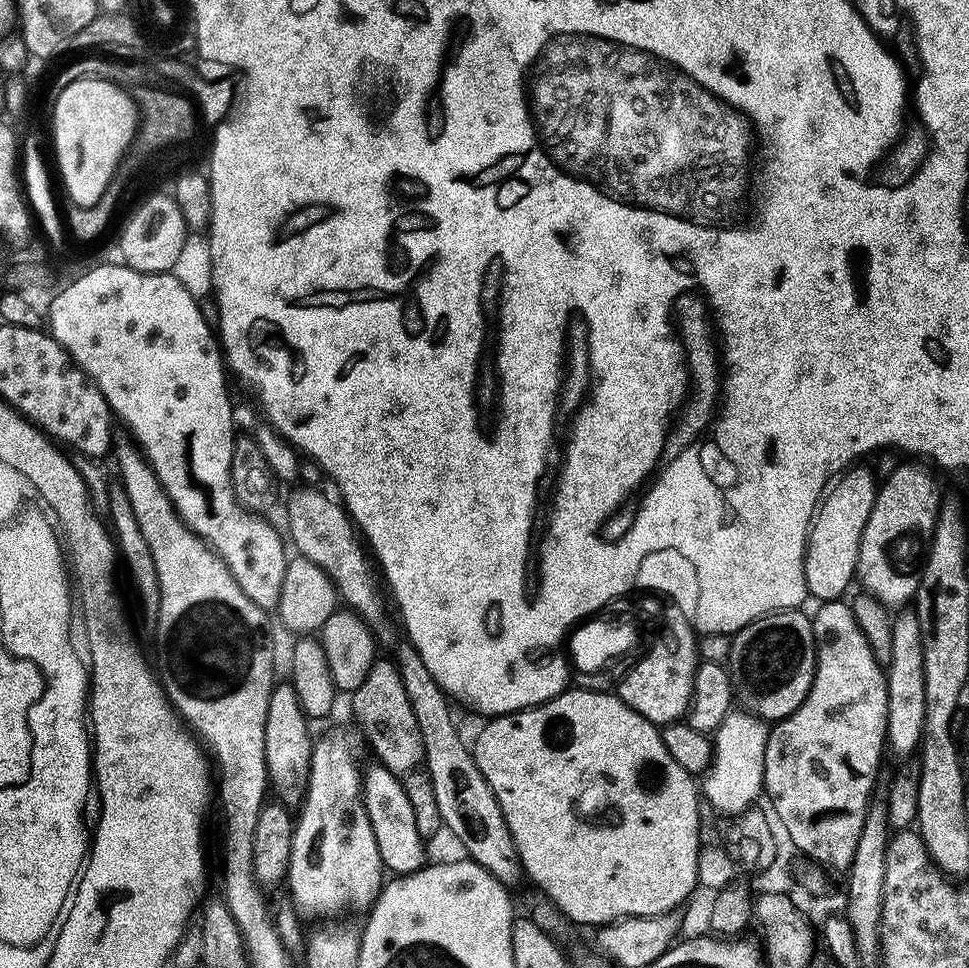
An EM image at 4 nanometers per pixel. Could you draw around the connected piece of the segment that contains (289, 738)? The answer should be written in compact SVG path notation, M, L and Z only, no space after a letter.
M290 682L277 683L271 692L267 706L266 733L263 734L264 757L266 758L269 787L277 801L294 810L303 803L304 792L311 776L313 737L310 738L308 718L304 715L297 692Z

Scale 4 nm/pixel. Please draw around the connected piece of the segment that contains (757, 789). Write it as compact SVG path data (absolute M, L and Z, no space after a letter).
M741 708L731 710L717 727L712 738L712 764L703 777L702 794L718 811L735 816L759 799L764 784L768 730L767 721Z

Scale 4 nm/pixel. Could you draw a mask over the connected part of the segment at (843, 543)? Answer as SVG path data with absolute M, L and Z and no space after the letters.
M849 467L829 483L808 528L804 573L808 596L816 602L841 599L843 592L854 584L862 530L866 530L866 518L870 518L878 487L878 480L872 477L870 469L856 467Z

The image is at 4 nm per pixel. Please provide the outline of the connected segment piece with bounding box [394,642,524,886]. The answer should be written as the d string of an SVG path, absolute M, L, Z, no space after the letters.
M403 642L396 648L394 663L400 669L400 677L406 686L406 698L410 698L410 706L414 710L414 718L418 718L418 726L422 734L424 743L424 763L427 767L432 785L434 786L434 798L438 798L438 814L440 815L443 827L449 828L454 835L460 839L460 844L465 848L467 855L478 866L485 868L495 880L505 886L513 886L524 876L524 867L520 861L520 855L516 849L514 838L506 826L506 818L486 782L476 765L469 745L460 741L460 736L456 733L456 724L452 721L452 712L448 709L450 705L449 697L438 686L436 676L430 670L426 670L426 662L418 654L418 650L413 648L411 643Z

